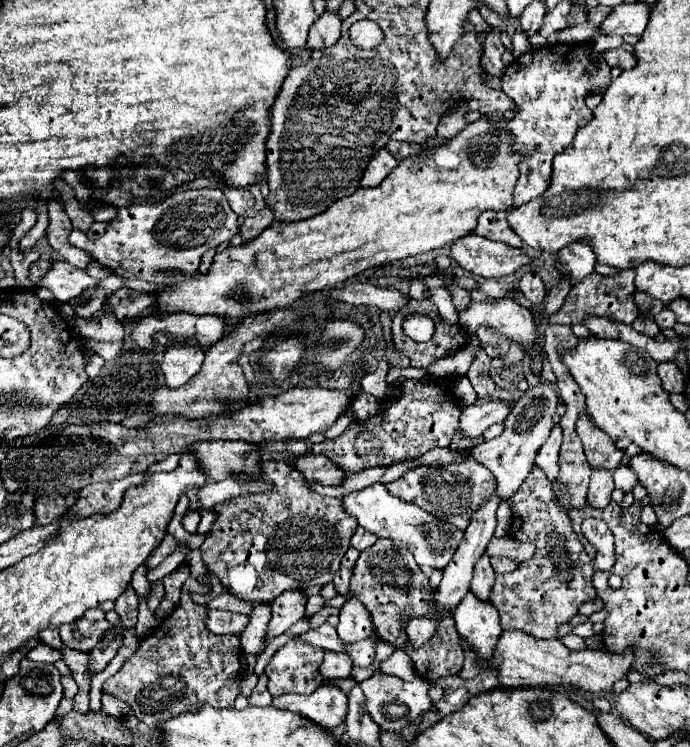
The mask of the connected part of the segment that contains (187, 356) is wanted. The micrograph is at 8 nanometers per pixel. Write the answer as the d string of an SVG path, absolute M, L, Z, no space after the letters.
M190 342L186 346L174 346L166 352L162 362L162 372L166 376L166 384L170 388L180 388L188 380L192 380L204 362L204 352Z

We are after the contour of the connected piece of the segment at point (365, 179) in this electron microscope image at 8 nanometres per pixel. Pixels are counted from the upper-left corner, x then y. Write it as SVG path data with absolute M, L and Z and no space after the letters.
M386 148L378 150L372 156L370 164L366 166L364 176L360 180L360 186L376 186L376 184L380 184L396 168L396 164L398 164L398 160Z

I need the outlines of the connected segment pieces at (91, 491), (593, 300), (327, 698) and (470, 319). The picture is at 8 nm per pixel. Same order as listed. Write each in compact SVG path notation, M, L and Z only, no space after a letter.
M130 474L120 480L90 484L80 490L76 504L70 506L62 516L58 516L58 522L64 522L64 520L76 522L76 520L84 520L92 514L114 512L122 502L124 492L132 486L142 486L146 482L146 478L148 478L148 474Z
M622 270L616 276L600 276L596 272L588 274L584 280L580 280L578 284L572 286L570 294L566 296L566 302L562 304L562 308L552 314L552 324L572 325L576 322L584 322L584 318L588 314L598 314L604 318L612 318L624 324L632 324L638 316L638 308L632 300L634 294L634 270Z
M324 684L324 686L320 686L320 690L316 690L314 694L308 694L308 696L298 696L298 694L278 696L278 698L274 698L272 706L280 708L280 710L300 712L300 714L308 716L312 722L332 730L340 722L344 722L346 710L348 710L348 698L338 686Z
M504 296L504 298L496 298L492 302L472 302L468 308L464 310L458 310L458 316L460 316L460 326L466 328L466 332L476 332L480 326L488 326L488 328L494 328L498 330L500 334L504 334L506 338L514 340L514 342L520 342L528 348L528 354L532 356L532 372L534 374L540 374L542 370L542 362L540 362L540 354L536 352L536 348L540 346L540 334L538 334L538 324L532 316L532 312L524 306L520 306L512 296Z

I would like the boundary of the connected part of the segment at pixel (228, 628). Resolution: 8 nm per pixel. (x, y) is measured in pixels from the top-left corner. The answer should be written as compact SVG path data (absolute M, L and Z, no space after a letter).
M210 610L208 612L208 630L212 634L240 634L250 624L250 616L226 612L226 610Z

